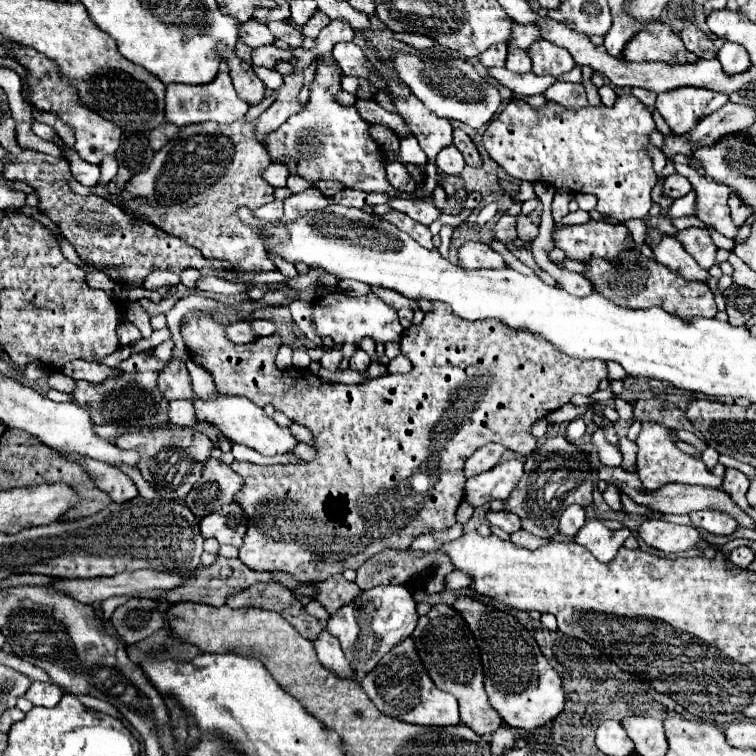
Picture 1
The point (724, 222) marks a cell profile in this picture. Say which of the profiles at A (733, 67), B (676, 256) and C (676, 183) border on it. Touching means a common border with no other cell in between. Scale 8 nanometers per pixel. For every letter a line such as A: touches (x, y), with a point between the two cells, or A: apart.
A: apart
B: apart
C: touches (687, 179)

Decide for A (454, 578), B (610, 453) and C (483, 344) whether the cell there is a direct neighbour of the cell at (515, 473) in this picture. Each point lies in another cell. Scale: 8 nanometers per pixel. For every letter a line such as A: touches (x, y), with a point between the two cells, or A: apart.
A: apart
B: apart
C: touches (463, 488)

